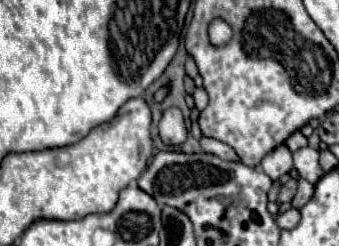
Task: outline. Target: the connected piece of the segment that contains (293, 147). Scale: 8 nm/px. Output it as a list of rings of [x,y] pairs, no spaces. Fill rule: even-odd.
[[[298,130],[298,132],[294,132],[290,138],[286,138],[286,142],[284,142],[284,144],[288,146],[288,150],[290,150],[290,152],[296,152],[296,150],[300,150],[300,148],[308,146],[308,140],[306,140],[306,136]]]

